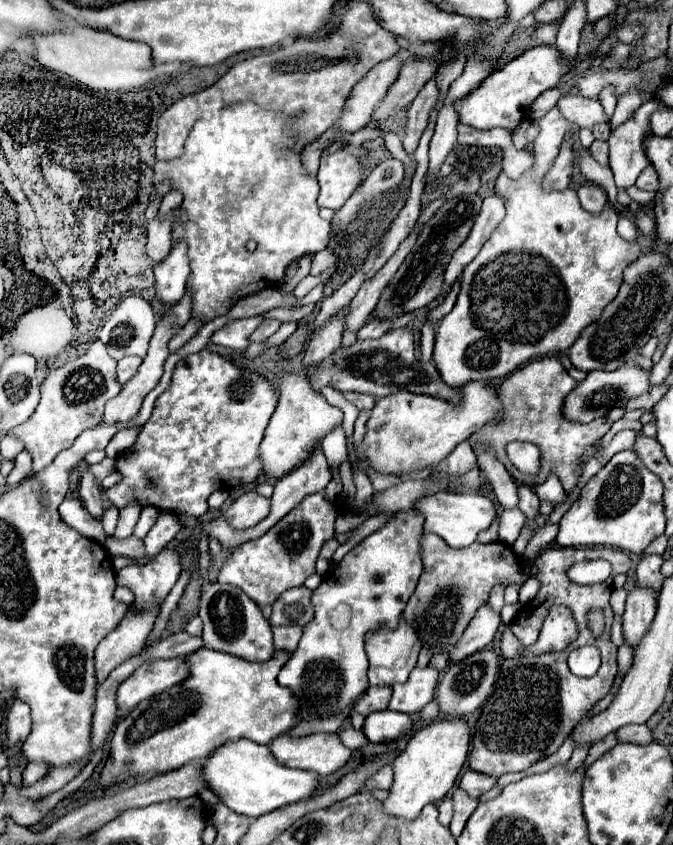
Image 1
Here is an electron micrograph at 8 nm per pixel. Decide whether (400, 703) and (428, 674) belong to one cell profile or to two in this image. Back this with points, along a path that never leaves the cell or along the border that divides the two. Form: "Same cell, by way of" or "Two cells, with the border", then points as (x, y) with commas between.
Same cell, by way of (410, 693), (420, 685)

